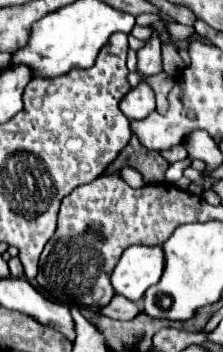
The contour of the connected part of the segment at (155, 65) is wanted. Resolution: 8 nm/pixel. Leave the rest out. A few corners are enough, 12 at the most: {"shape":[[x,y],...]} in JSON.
{"shape":[[156,32],[138,50],[136,72],[154,76],[162,72],[160,38]]}

